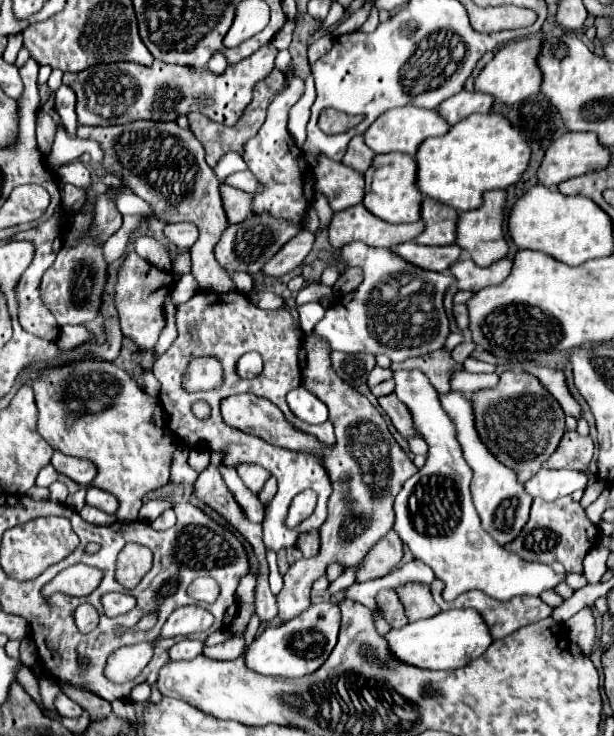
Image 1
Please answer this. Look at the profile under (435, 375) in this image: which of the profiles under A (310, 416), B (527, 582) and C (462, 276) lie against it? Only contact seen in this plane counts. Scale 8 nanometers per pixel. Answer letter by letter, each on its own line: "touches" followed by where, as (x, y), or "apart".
A: apart
B: touches (424, 374)
C: apart

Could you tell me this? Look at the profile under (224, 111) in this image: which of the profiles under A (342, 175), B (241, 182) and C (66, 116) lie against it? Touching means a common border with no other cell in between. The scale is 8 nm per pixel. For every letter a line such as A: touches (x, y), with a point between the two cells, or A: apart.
A: apart
B: apart
C: touches (75, 100)

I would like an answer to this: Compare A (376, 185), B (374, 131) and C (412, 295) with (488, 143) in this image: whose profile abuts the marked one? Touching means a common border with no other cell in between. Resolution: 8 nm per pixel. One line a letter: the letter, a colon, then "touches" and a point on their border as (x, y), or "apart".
A: touches (415, 178)
B: touches (429, 137)
C: apart

